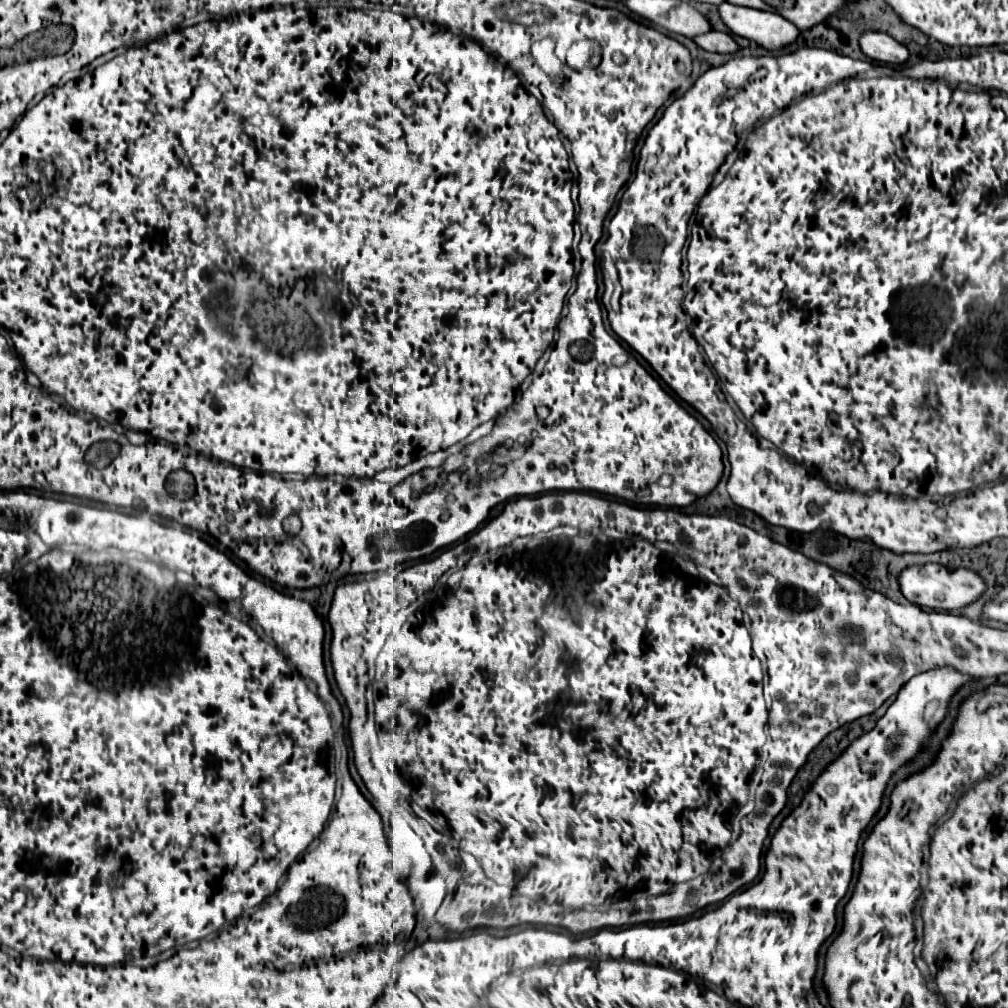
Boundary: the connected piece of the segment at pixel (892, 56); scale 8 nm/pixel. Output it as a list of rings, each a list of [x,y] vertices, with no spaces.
[[[866,32],[860,36],[860,48],[868,58],[886,64],[904,64],[910,58],[908,48],[884,32]]]

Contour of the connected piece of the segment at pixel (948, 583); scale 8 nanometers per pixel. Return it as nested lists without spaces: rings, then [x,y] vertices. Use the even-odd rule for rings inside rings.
[[[926,564],[926,566],[916,566],[916,568],[906,568],[900,574],[900,586],[902,586],[902,594],[912,604],[928,608],[928,610],[936,610],[936,612],[962,610],[968,604],[976,602],[986,592],[986,582],[978,572],[968,570],[968,568],[948,570],[942,564]]]

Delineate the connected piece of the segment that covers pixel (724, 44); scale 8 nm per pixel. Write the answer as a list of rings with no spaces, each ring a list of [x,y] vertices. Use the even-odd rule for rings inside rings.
[[[710,30],[708,34],[702,34],[702,36],[694,38],[694,42],[696,42],[700,48],[708,50],[708,52],[734,54],[734,52],[740,50],[738,42],[736,42],[730,34],[726,34],[726,32],[718,32],[718,30]]]

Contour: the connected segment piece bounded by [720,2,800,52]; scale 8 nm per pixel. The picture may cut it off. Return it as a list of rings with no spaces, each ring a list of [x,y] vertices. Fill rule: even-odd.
[[[724,2],[720,4],[720,16],[734,34],[752,40],[770,52],[790,46],[800,36],[800,30],[776,12],[762,12]]]

